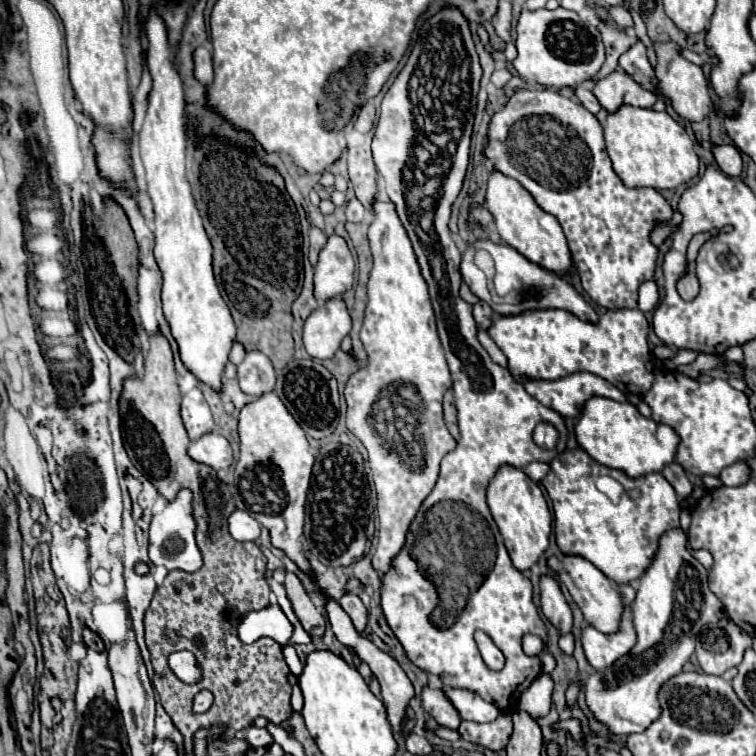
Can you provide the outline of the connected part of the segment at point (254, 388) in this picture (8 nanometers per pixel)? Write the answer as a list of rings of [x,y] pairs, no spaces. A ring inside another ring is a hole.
[[[247,352],[245,360],[237,366],[237,380],[245,394],[261,396],[275,388],[275,370],[265,354]]]

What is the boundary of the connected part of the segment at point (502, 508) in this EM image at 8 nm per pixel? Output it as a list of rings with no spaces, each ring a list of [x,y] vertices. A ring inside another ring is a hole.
[[[501,466],[487,486],[487,504],[517,570],[529,570],[549,546],[551,512],[537,482],[515,466]]]

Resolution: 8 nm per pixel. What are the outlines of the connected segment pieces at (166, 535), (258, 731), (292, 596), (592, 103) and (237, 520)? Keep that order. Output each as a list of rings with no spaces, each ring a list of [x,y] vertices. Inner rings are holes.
[[[181,488],[173,502],[167,502],[161,514],[153,516],[149,532],[149,560],[153,564],[163,564],[167,570],[193,572],[201,568],[201,550],[197,550],[195,540],[195,518],[193,518],[193,494],[189,488]]]
[[[247,726],[245,730],[239,730],[237,738],[245,740],[249,746],[269,746],[273,742],[271,734],[265,728],[257,728],[257,726]]]
[[[287,572],[285,574],[285,590],[287,590],[287,598],[291,600],[293,612],[297,614],[297,618],[301,620],[303,628],[307,630],[309,636],[323,636],[325,628],[327,628],[327,620],[323,618],[323,614],[315,608],[315,604],[311,602],[307,590],[303,588],[301,580],[297,578],[297,574]]]
[[[577,86],[577,88],[575,88],[575,96],[579,98],[579,102],[581,102],[581,104],[591,112],[591,114],[597,114],[597,112],[601,110],[601,106],[599,106],[597,98],[595,98],[589,90],[585,90],[585,88]]]
[[[235,510],[229,518],[227,518],[227,524],[229,524],[229,532],[235,540],[239,542],[247,542],[247,540],[257,540],[259,532],[261,532],[261,526],[259,522],[249,516],[247,512],[243,510]]]

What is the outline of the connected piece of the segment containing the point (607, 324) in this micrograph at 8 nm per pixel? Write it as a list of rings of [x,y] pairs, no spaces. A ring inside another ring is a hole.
[[[539,310],[539,312],[523,312],[519,316],[497,316],[493,326],[489,328],[489,336],[501,348],[501,352],[509,360],[509,372],[515,380],[527,378],[543,378],[543,380],[557,380],[573,372],[591,372],[613,386],[617,386],[623,394],[637,394],[643,396],[653,384],[653,358],[649,352],[647,336],[649,336],[649,322],[641,310],[607,310],[599,316],[599,322],[585,322],[573,316],[567,310]]]

